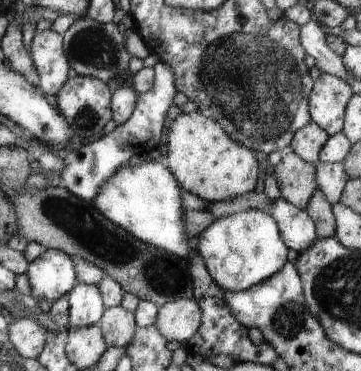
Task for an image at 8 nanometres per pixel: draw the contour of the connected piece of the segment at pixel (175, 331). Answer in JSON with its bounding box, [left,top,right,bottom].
[153,298,201,345]

